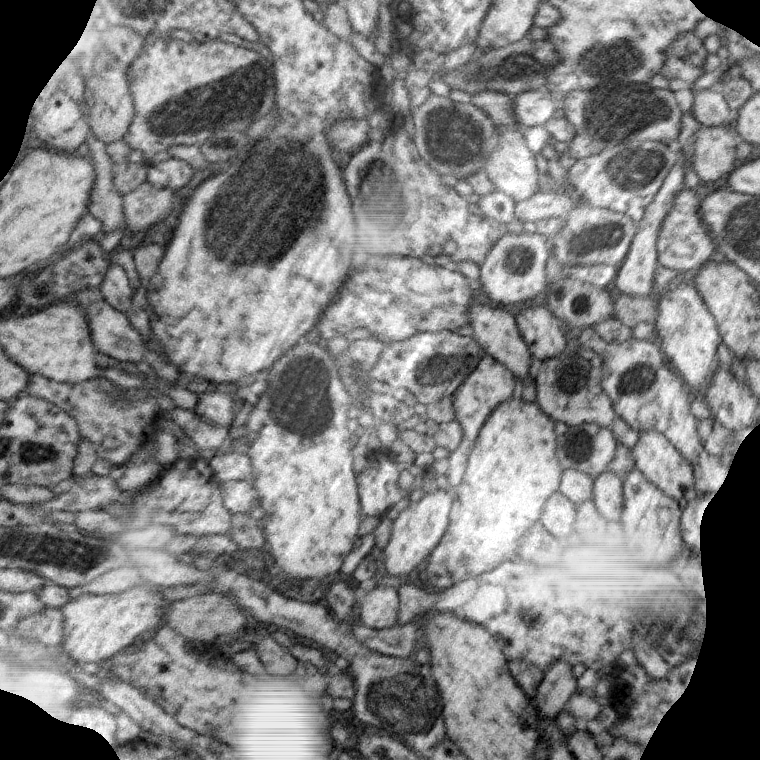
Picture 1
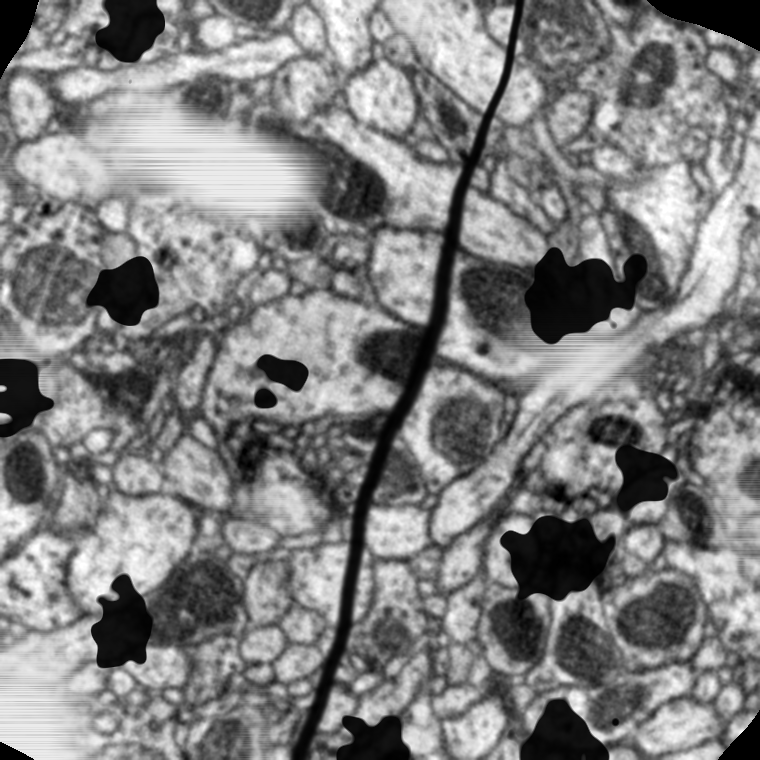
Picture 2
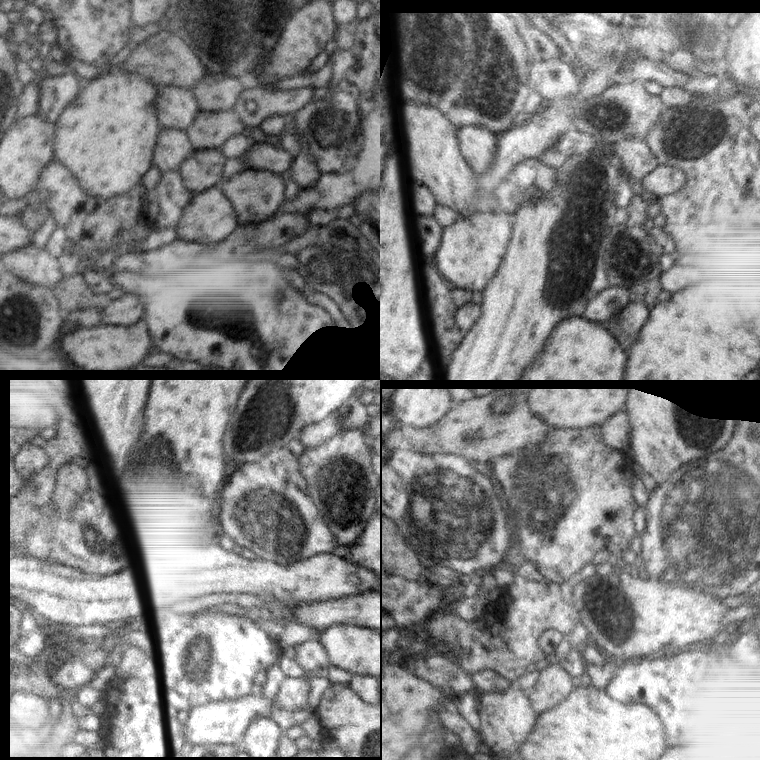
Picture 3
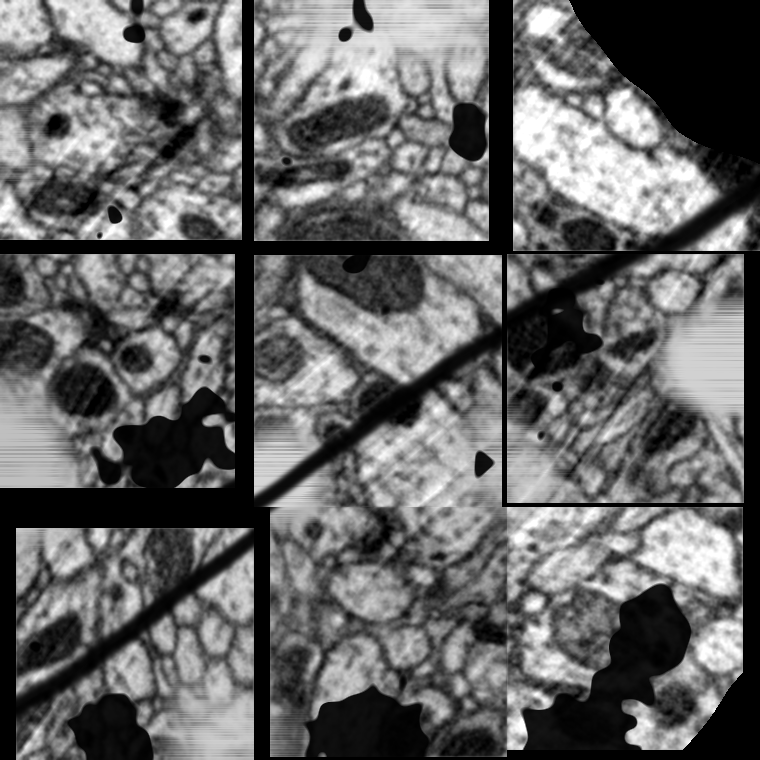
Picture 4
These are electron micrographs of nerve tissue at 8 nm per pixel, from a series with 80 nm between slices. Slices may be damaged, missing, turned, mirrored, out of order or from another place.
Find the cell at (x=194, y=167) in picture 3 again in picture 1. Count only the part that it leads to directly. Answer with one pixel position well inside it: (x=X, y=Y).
(x=609, y=487)

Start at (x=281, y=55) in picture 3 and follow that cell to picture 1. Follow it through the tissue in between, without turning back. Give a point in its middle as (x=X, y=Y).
(x=560, y=685)

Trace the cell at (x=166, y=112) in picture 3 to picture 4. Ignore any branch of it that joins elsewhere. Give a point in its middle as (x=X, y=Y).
(x=212, y=632)

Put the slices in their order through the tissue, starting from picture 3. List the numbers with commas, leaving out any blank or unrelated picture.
3, 2, 4, 1

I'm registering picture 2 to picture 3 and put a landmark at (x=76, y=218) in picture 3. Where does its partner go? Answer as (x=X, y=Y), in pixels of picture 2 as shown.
(x=407, y=604)

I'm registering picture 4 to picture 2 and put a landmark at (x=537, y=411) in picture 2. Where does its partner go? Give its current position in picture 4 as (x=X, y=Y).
(x=265, y=295)

